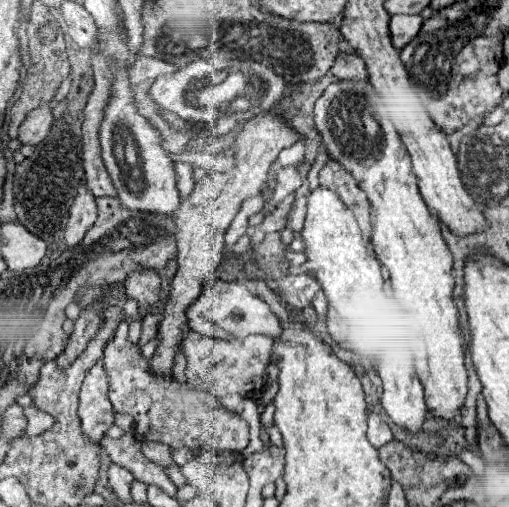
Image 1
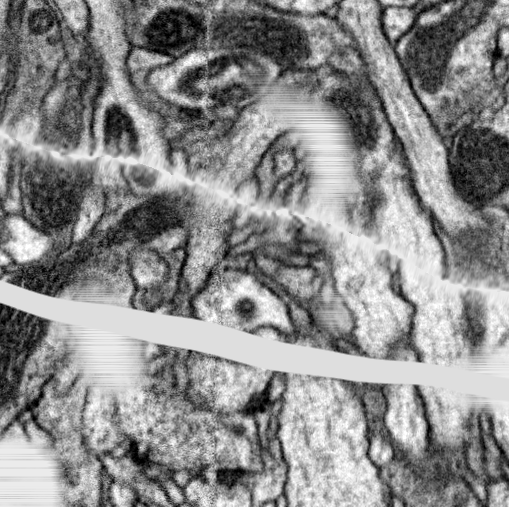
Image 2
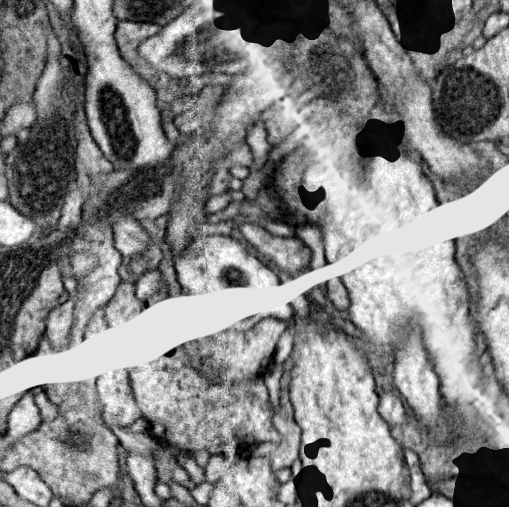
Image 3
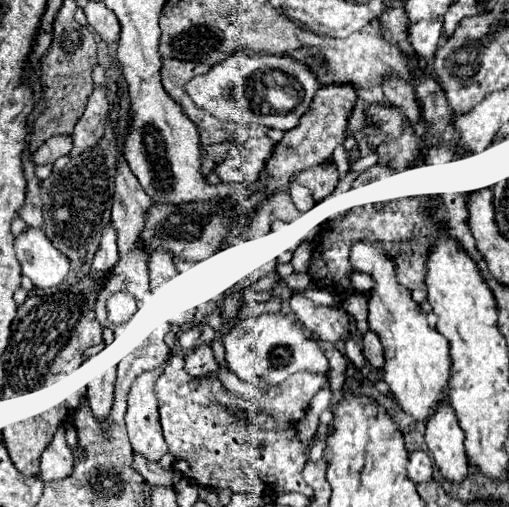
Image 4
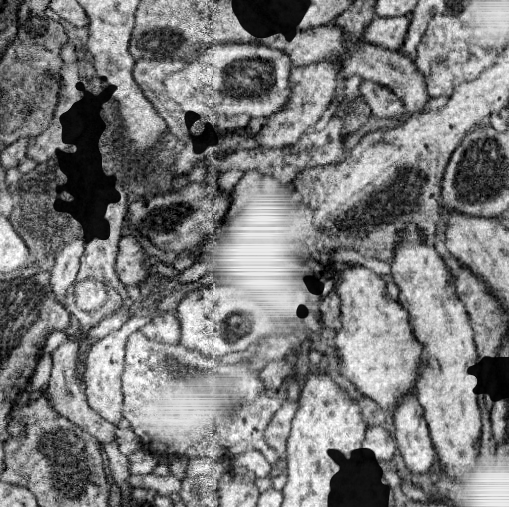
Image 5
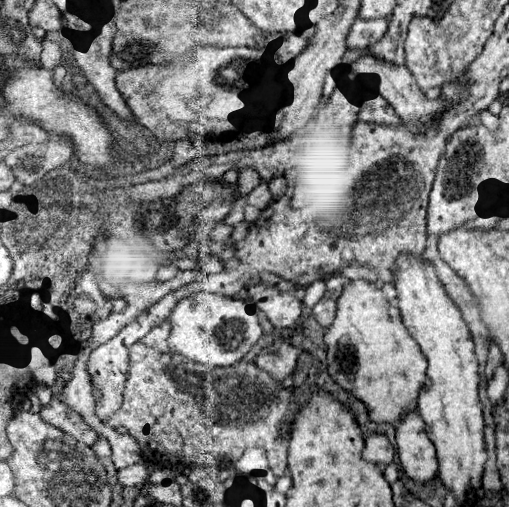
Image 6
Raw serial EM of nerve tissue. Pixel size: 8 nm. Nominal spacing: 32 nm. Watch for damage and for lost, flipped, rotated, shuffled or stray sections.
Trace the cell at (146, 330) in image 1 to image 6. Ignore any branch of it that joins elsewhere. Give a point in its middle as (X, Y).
(158, 339)

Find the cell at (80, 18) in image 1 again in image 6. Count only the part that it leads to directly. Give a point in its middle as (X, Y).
(44, 13)

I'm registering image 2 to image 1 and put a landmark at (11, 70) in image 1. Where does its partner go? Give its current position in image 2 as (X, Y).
(6, 58)

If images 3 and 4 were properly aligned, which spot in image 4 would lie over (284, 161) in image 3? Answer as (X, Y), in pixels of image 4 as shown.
(332, 231)

